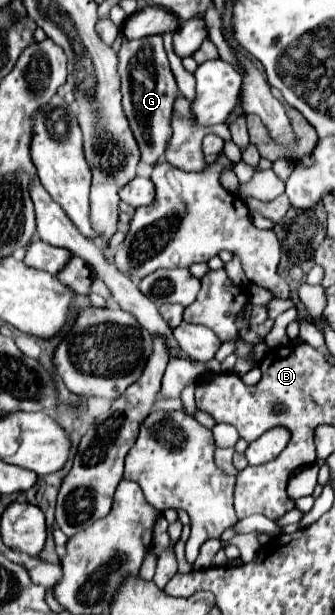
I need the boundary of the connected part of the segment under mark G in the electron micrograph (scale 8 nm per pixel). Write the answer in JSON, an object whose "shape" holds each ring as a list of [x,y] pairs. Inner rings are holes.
{"shape":[[[159,35],[129,39],[123,37],[119,57],[119,75],[121,75],[121,95],[123,95],[123,111],[129,119],[129,127],[137,139],[141,161],[147,165],[157,165],[163,159],[165,147],[169,145],[169,135],[173,133],[169,127],[169,119],[173,115],[173,99],[177,99],[179,89],[175,77],[169,69],[169,61],[163,49],[163,39]]]}

